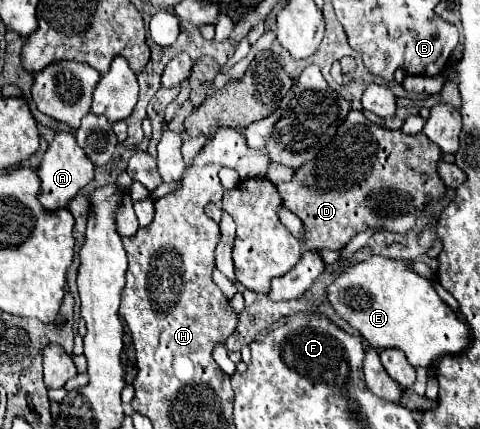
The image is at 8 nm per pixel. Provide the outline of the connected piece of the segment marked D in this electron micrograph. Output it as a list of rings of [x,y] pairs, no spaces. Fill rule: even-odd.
[[[352,109],[324,151],[302,165],[292,181],[280,183],[278,193],[284,205],[300,217],[306,249],[340,249],[368,227],[410,231],[422,207],[444,195],[444,183],[436,173],[440,155],[424,133],[404,135],[384,129]]]

